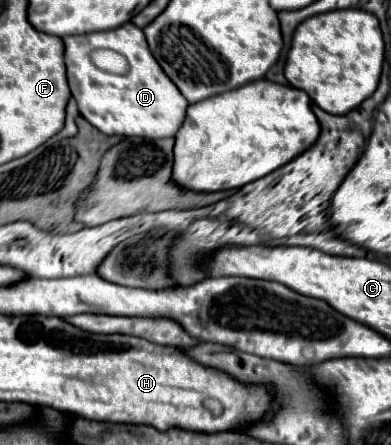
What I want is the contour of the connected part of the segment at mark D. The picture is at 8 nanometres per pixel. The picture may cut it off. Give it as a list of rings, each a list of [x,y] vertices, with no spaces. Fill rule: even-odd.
[[[125,23],[111,31],[85,33],[75,37],[65,37],[65,65],[67,65],[67,81],[71,87],[71,95],[77,101],[79,113],[105,135],[123,135],[123,137],[149,137],[163,139],[175,137],[179,131],[185,111],[189,103],[185,97],[173,87],[167,75],[161,71],[157,61],[153,59],[145,35],[133,23]],[[95,47],[107,47],[125,55],[131,71],[125,75],[115,75],[93,67],[89,59],[89,51]]]

